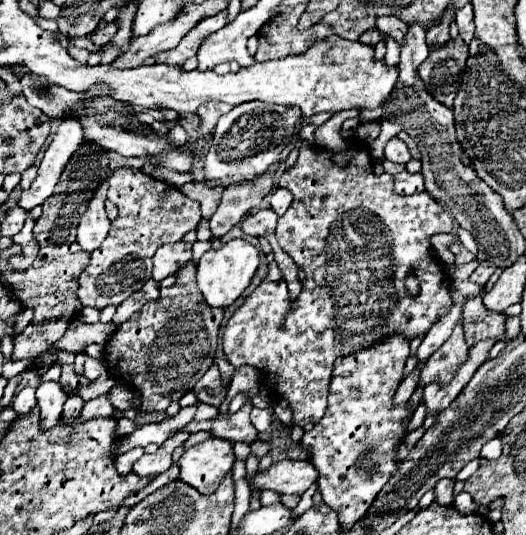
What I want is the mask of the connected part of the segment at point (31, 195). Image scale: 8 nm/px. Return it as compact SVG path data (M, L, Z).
M63 118L59 122L57 134L53 136L53 142L45 150L45 156L37 170L37 178L33 180L29 190L25 190L21 194L21 200L17 202L17 206L21 206L23 210L29 212L35 206L43 204L53 194L53 188L55 188L65 164L75 154L75 150L79 148L81 142L83 142L83 128L81 128L79 120Z

